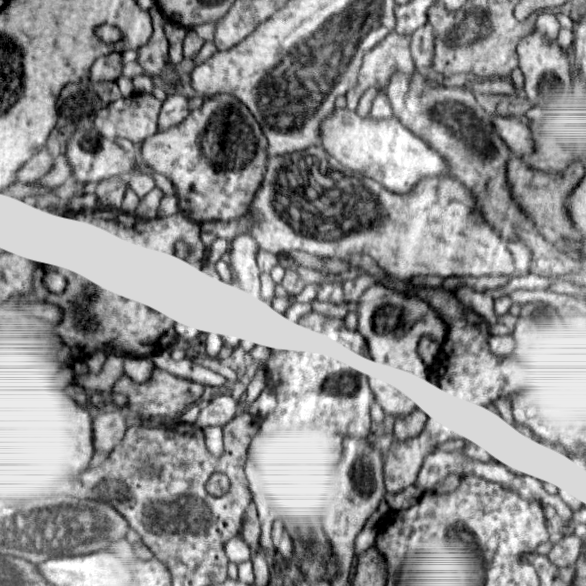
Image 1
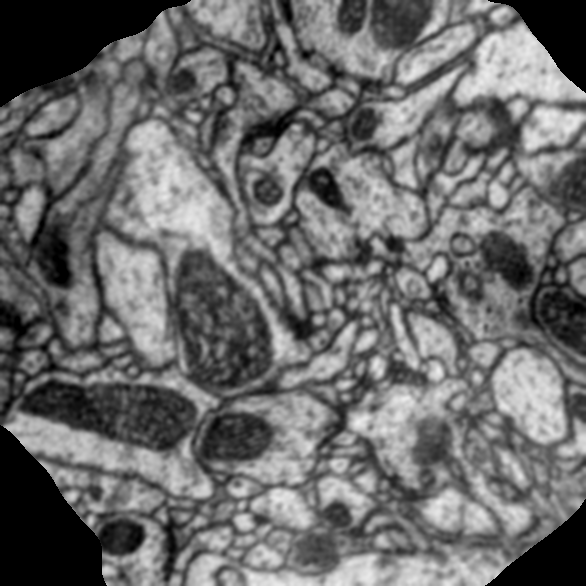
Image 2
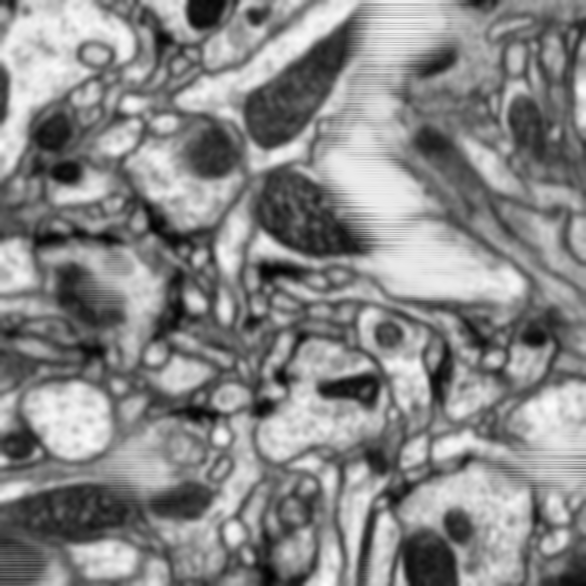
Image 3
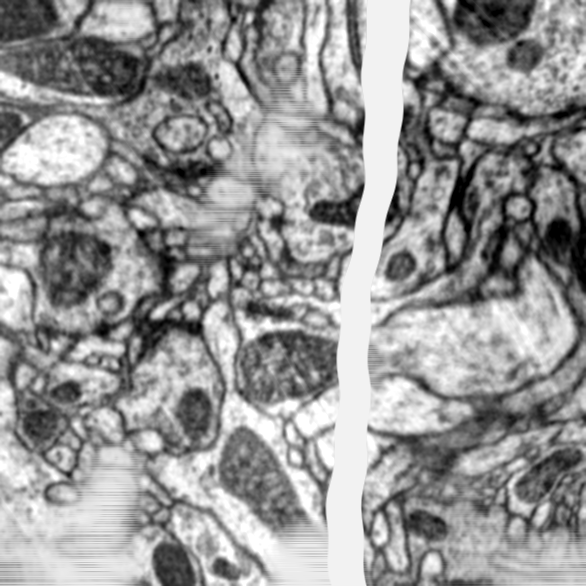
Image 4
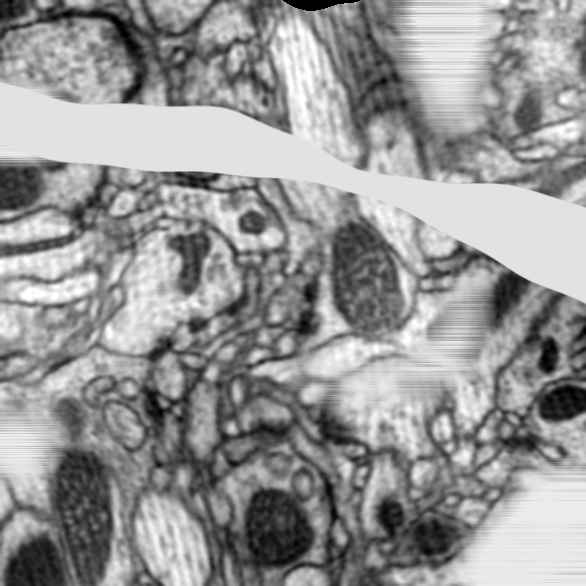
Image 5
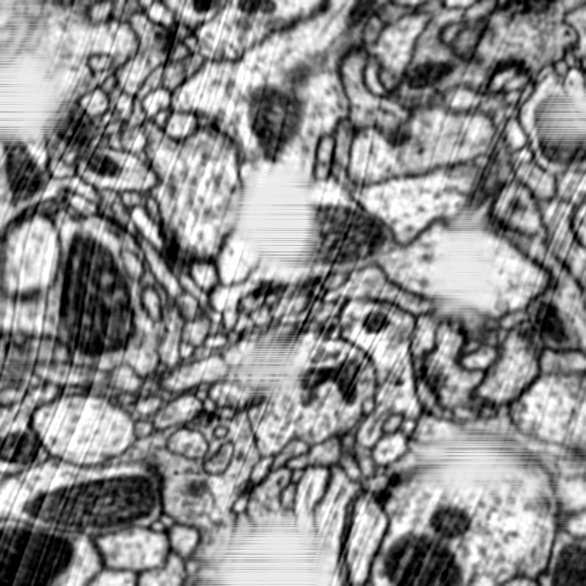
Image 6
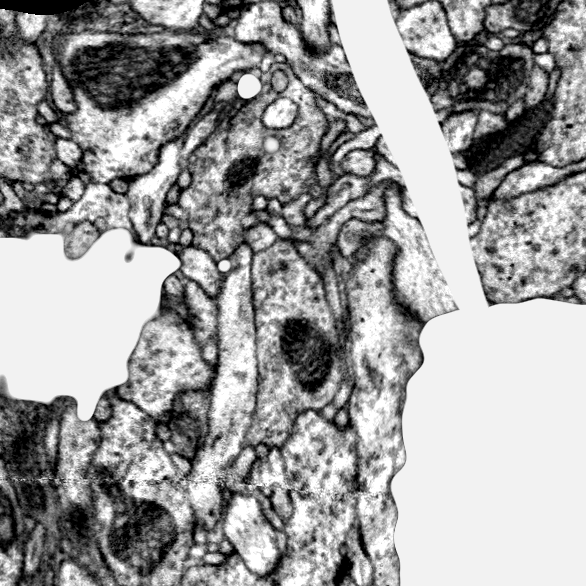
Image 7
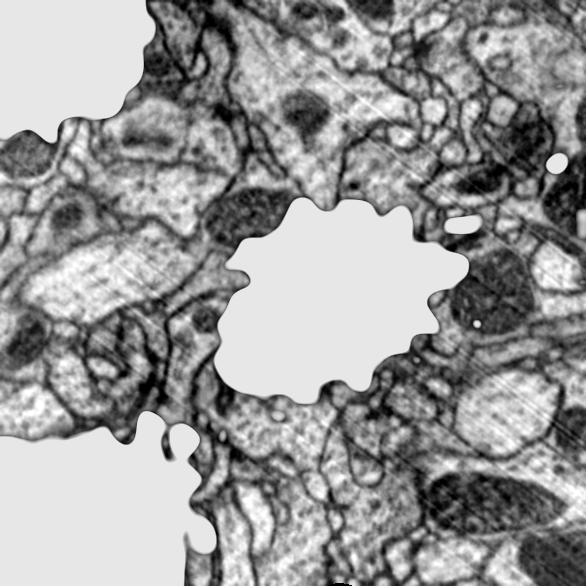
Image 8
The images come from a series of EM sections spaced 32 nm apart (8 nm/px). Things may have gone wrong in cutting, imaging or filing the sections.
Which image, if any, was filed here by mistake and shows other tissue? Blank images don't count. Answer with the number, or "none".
7

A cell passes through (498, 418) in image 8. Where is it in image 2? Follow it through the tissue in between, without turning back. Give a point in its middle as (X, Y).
(526, 382)

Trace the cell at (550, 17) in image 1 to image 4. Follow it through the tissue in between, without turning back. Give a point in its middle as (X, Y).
(518, 534)

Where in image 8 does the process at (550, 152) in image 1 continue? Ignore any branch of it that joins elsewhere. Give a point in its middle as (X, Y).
(2, 201)

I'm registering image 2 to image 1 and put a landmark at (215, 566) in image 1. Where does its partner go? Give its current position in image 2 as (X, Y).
(521, 205)

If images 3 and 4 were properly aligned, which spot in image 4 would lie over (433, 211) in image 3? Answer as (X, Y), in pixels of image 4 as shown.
(452, 405)

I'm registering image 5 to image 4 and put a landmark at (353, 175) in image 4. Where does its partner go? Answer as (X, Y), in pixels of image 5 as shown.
(161, 252)

